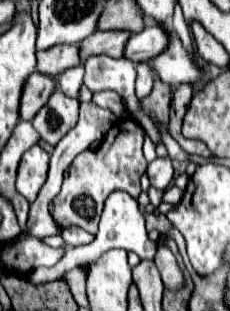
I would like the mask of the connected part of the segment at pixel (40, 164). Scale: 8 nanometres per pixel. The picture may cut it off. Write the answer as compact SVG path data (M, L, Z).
M34 145L32 149L28 149L22 155L22 159L20 159L16 189L30 203L36 199L40 187L46 181L46 175L48 175L48 159L50 159L50 155L42 147L38 147L38 145Z

